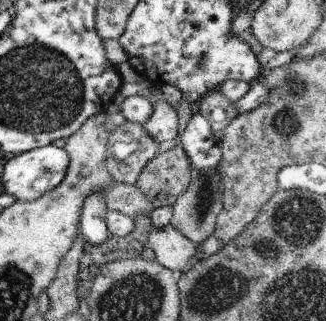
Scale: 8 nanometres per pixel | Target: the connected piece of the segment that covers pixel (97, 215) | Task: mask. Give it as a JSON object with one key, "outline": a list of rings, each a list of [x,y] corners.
{"outline":[[[103,192],[91,194],[81,211],[81,230],[87,242],[100,244],[111,237],[106,226],[106,197]]]}

